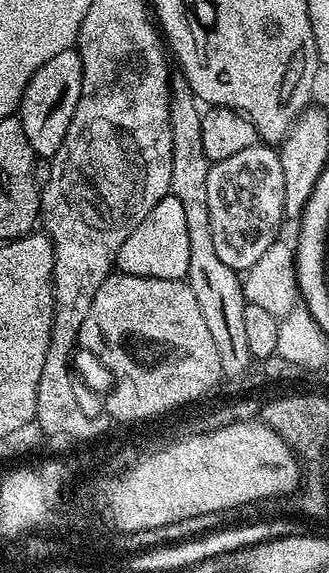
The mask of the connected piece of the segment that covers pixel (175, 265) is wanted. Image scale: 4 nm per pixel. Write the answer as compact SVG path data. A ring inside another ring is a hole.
M167 197L159 200L155 208L123 240L123 244L117 253L116 269L123 274L131 276L143 276L144 278L158 278L159 280L184 279L189 272L191 264L191 243L187 236L187 220L183 213L183 204L175 197Z

